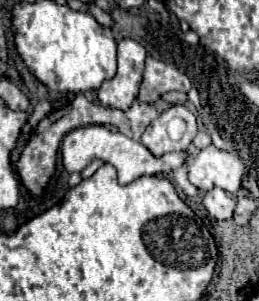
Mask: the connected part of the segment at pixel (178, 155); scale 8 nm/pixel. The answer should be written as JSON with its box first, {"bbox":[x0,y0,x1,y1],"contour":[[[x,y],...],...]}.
{"bbox":[62,126,186,184],"contour":[[[86,126],[86,128],[76,128],[70,134],[66,134],[66,138],[62,140],[62,168],[64,172],[72,174],[72,172],[82,172],[94,158],[100,158],[102,162],[108,162],[116,168],[120,184],[130,184],[136,178],[148,174],[170,174],[174,168],[178,168],[184,160],[186,154],[184,152],[172,152],[172,154],[164,154],[162,158],[154,158],[140,142],[120,134],[120,132],[112,132],[106,126]]]}

